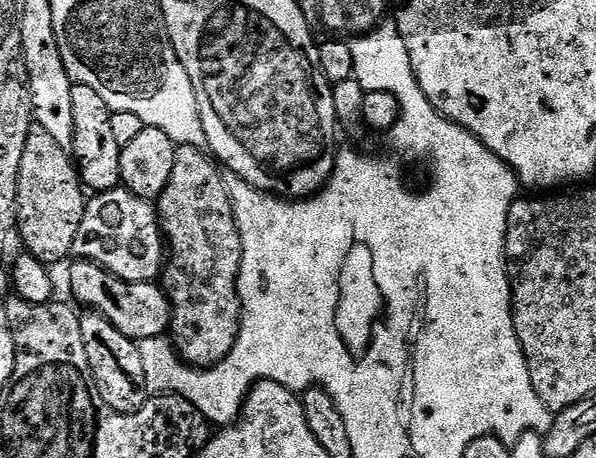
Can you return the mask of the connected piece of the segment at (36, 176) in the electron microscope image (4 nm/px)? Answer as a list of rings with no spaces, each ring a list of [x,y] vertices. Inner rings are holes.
[[[33,122],[30,133],[26,137],[26,149],[22,149],[22,165],[18,169],[18,201],[16,217],[18,220],[18,236],[24,242],[23,250],[29,255],[38,257],[49,265],[55,259],[69,258],[72,255],[74,237],[78,237],[78,225],[82,225],[86,188],[80,182],[80,172],[76,170],[73,156],[42,125]]]

